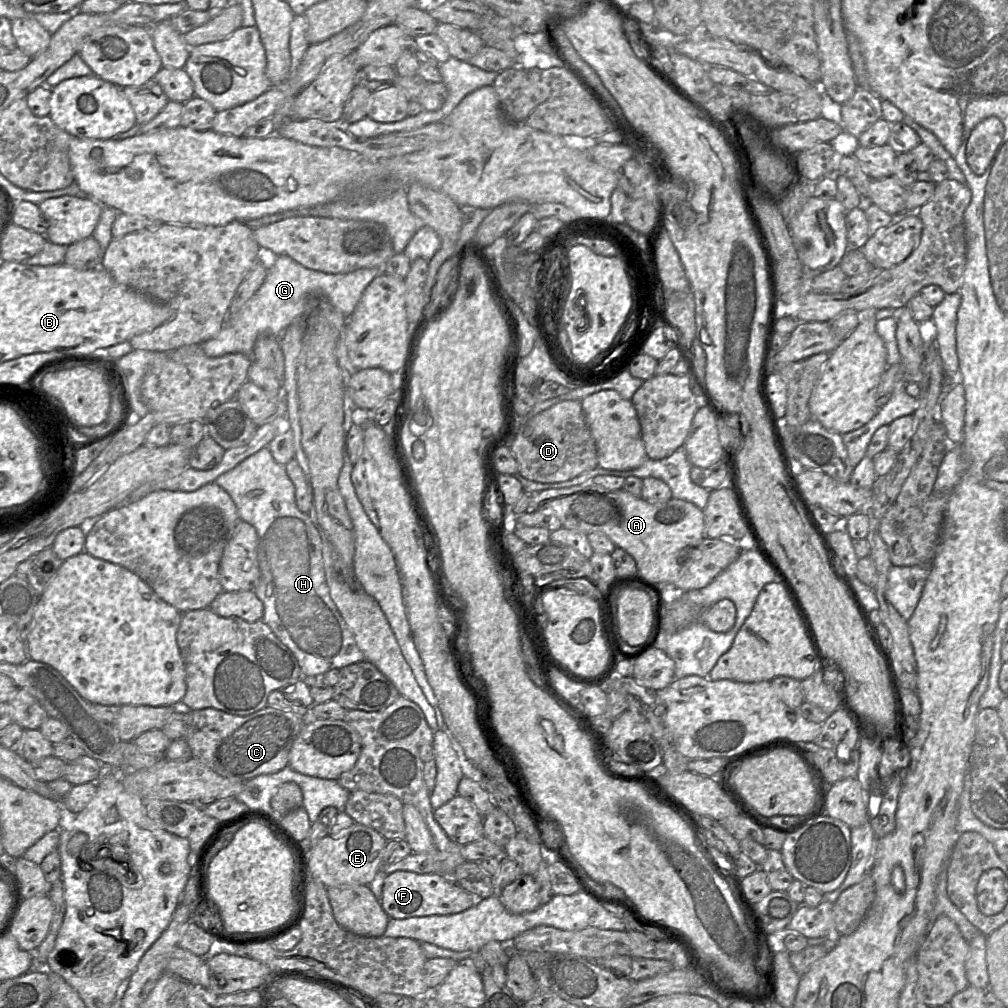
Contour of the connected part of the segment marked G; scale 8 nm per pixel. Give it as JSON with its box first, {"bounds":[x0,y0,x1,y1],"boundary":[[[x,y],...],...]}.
{"bounds":[201,255,381,358],"boundary":[[[279,255],[274,265],[267,270],[262,286],[245,303],[237,320],[233,325],[224,325],[212,339],[201,343],[202,349],[208,357],[216,358],[229,353],[241,353],[252,357],[253,348],[260,335],[280,336],[282,332],[297,318],[304,318],[307,312],[307,301],[310,297],[319,296],[339,309],[346,317],[355,310],[365,288],[381,272],[377,268],[361,268],[349,273],[329,274],[310,270],[294,261],[287,255]]]}

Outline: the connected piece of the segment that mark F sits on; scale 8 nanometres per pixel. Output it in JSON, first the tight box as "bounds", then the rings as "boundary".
{"bounds":[381,871,477,919],"boundary":[[[395,871],[385,878],[381,907],[391,919],[407,919],[431,915],[451,915],[471,908],[477,899],[455,883],[451,877],[441,874],[417,874],[411,871]]]}

